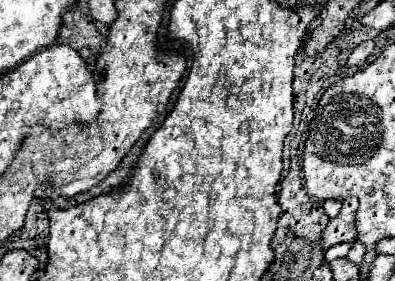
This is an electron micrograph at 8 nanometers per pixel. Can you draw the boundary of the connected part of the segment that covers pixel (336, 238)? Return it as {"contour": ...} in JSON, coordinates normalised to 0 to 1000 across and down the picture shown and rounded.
{"contour":[[[899,698],[878,705],[868,719],[868,747],[858,754],[853,776],[843,776],[833,790],[833,804],[823,811],[818,826],[818,875],[823,893],[848,868],[863,868],[863,861],[899,861],[899,747],[904,747],[904,726],[909,712]]]}

